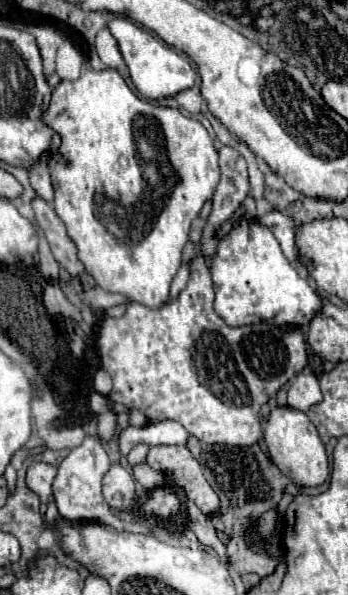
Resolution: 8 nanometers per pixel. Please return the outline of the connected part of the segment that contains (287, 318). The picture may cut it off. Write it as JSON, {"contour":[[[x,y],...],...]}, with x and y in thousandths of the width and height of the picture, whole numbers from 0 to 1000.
{"contour":[[[681,370],[670,387],[624,407],[606,437],[606,464],[618,481],[618,524],[652,548],[767,538],[807,551],[848,551],[876,548],[922,518],[911,487],[848,447],[830,444],[796,400],[744,370]]]}

